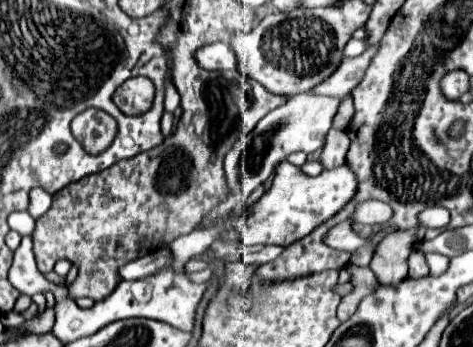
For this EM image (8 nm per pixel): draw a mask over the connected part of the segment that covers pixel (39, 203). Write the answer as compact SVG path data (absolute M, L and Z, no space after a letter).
M34 187L30 191L30 207L28 207L28 211L30 211L32 217L40 217L42 213L46 213L50 209L50 203L52 203L52 195L48 195L40 187Z

